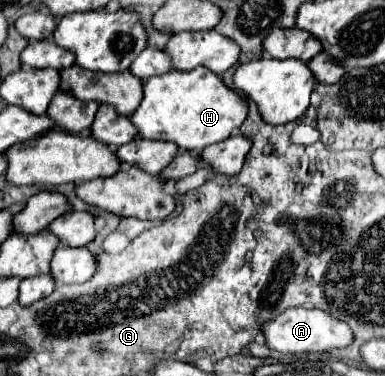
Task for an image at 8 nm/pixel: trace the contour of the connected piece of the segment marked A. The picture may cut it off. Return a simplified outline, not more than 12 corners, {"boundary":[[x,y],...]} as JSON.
{"boundary":[[289,308],[263,326],[283,354],[331,352],[353,330],[317,308]]}

